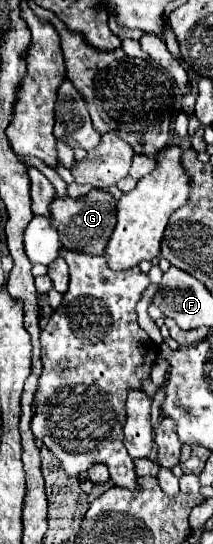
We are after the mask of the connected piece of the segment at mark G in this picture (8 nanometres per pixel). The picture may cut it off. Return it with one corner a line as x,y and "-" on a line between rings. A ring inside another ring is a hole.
101,188
91,190
89,194
81,196
81,198
71,198
71,196
55,196
49,204
55,228
59,230
59,238
61,244
71,250
71,252
83,252
83,254
103,254
105,246
113,234
115,228
115,198

